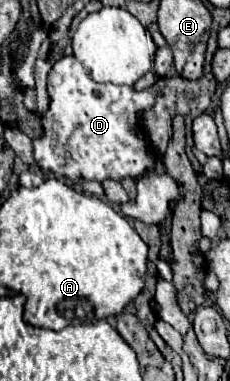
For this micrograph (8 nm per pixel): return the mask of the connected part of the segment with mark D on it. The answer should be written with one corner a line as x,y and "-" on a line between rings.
65,56
53,64
47,90
51,104
41,118
43,136
33,142
35,162
45,172
69,180
83,176
97,182
107,178
119,182
123,178
139,178
155,164
155,156
147,150
149,140
137,116
141,110
153,106
155,92
151,88
135,92
131,86
99,84
91,80
75,56

